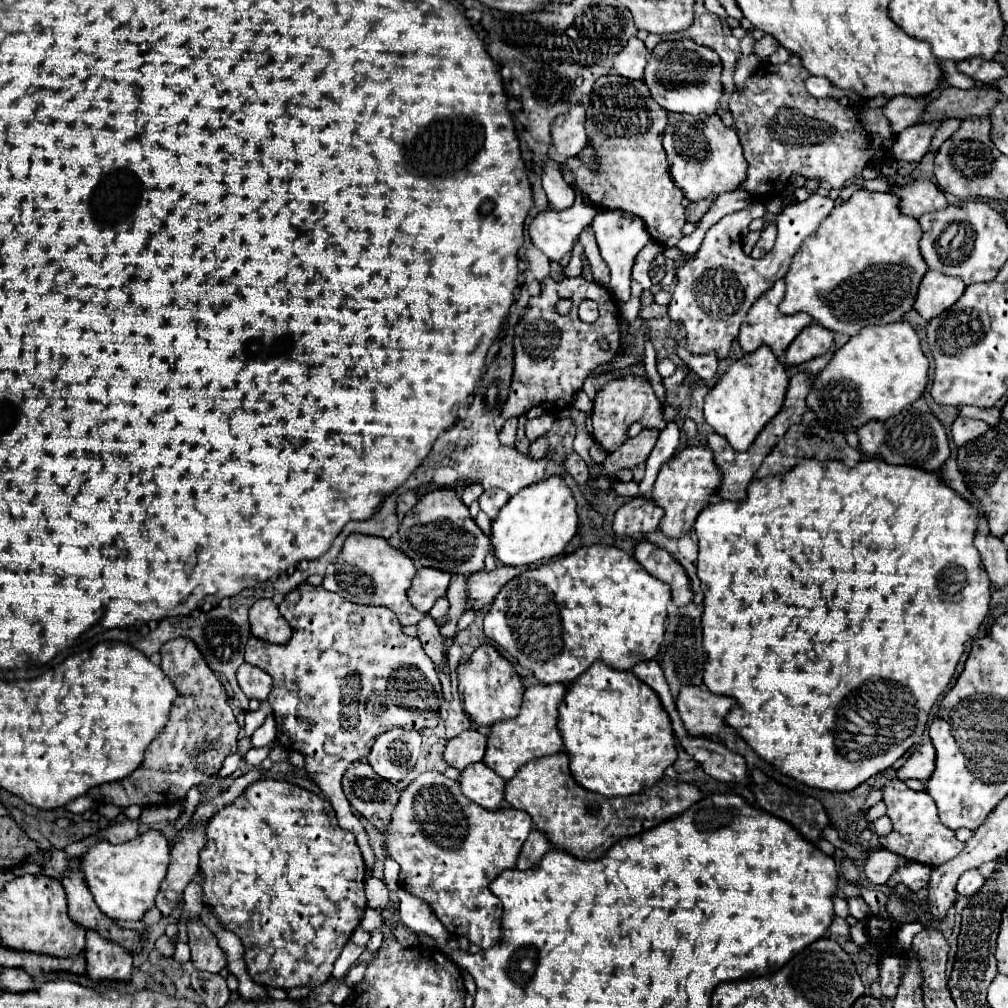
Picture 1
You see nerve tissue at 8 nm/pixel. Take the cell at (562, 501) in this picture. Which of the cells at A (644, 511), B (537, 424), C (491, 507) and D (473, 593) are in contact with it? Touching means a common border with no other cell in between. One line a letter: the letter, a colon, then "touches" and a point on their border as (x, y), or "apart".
A: apart
B: apart
C: touches (500, 508)
D: touches (513, 566)

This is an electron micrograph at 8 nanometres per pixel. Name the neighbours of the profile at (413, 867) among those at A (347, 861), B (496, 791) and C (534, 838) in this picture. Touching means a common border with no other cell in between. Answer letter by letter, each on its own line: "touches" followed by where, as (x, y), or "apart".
A: apart
B: touches (472, 800)
C: touches (521, 846)

